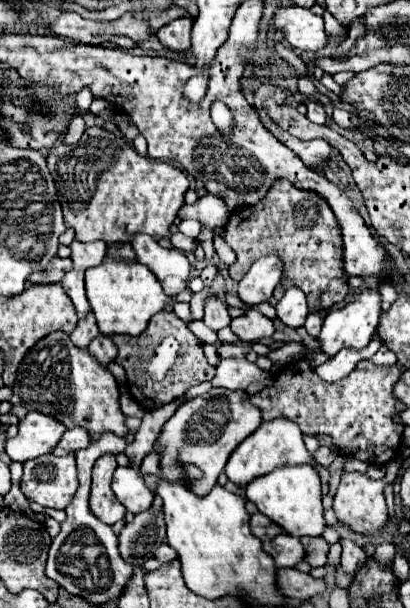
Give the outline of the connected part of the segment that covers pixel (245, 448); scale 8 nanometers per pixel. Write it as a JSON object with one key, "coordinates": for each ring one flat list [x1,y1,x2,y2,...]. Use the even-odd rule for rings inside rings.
{"coordinates":[[280,417,274,421,262,423,258,431,254,431,234,449,234,453,226,463,226,477,238,487,246,487,254,477,272,473,274,469,278,469,278,465,300,465,300,463,311,461,313,461,312,455,304,447,302,431,298,429,298,425,292,421,286,421,286,417]]}

